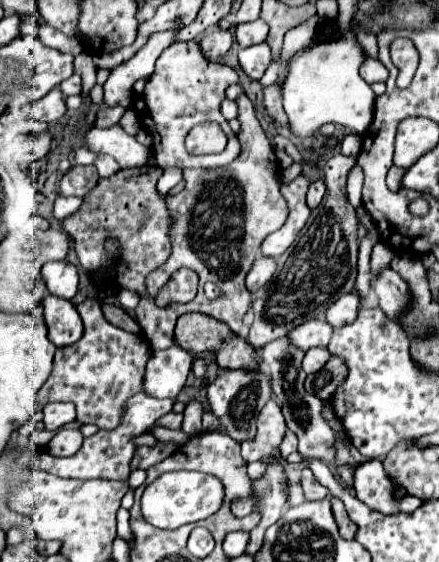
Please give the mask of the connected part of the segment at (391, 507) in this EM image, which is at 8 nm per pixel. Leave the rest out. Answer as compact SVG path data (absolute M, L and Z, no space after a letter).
M379 459L367 461L355 469L353 487L355 487L355 495L359 501L363 501L367 507L383 515L411 513L423 503L419 501L419 497L411 497L411 495L395 499L391 479L387 477L383 463Z

